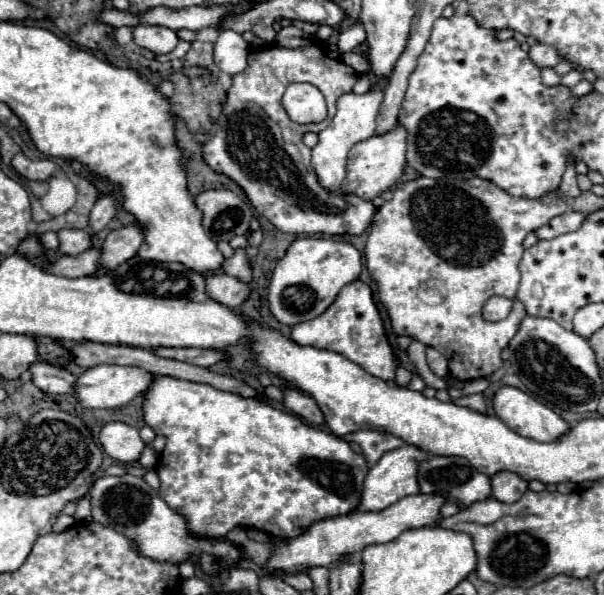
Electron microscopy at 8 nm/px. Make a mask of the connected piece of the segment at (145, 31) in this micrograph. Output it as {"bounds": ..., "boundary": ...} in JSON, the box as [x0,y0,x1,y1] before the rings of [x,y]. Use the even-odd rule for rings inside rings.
{"bounds":[133,25,179,55],"boundary":[[[137,25],[133,29],[133,43],[137,47],[153,51],[155,55],[167,55],[167,53],[171,53],[175,49],[177,41],[179,41],[179,37],[169,27]]]}

